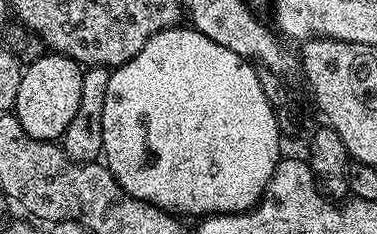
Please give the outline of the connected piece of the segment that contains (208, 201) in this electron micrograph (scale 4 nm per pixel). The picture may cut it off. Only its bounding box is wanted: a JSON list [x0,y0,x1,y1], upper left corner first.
[101,25,281,216]

